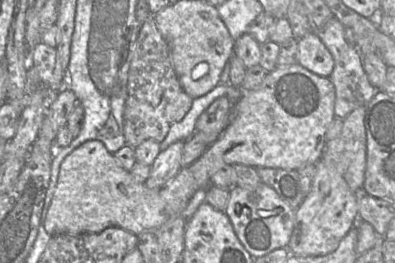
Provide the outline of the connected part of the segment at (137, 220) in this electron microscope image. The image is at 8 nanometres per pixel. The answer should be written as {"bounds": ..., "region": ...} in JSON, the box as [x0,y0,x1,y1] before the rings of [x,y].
{"bounds":[41,63,335,237],"region":[[[299,63],[277,67],[267,74],[259,87],[243,92],[235,102],[232,118],[221,136],[194,163],[182,167],[172,180],[156,189],[148,188],[145,182],[138,181],[130,171],[123,169],[102,142],[86,141],[61,163],[58,182],[41,224],[52,237],[100,233],[108,227],[119,227],[138,236],[180,215],[193,194],[224,165],[299,170],[316,164],[322,158],[327,143],[326,133],[335,119],[335,100],[335,87],[330,78],[312,73]]]}

